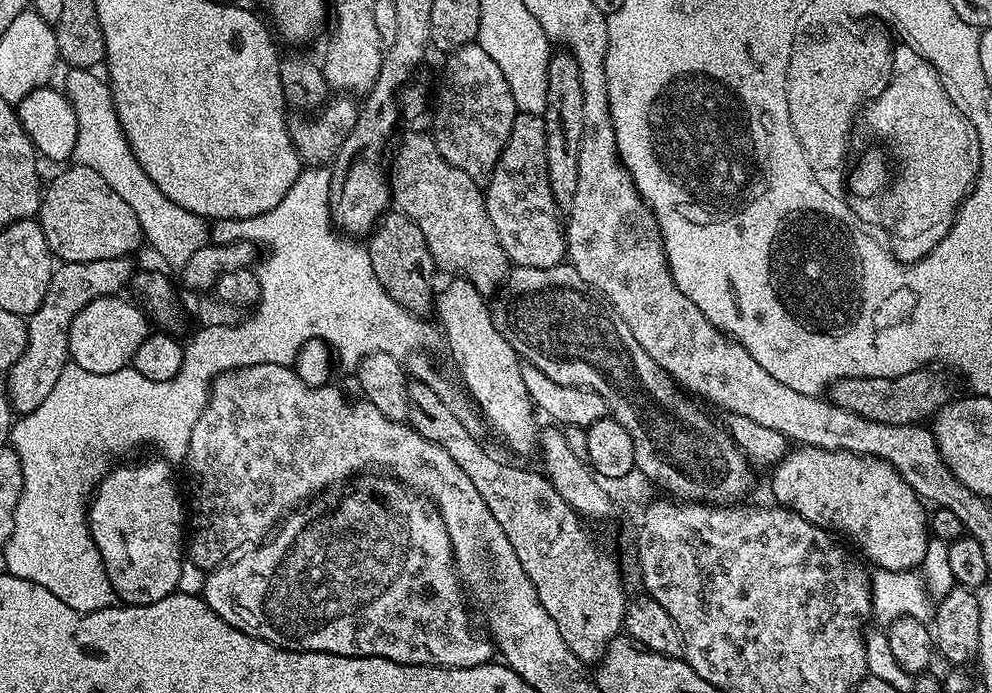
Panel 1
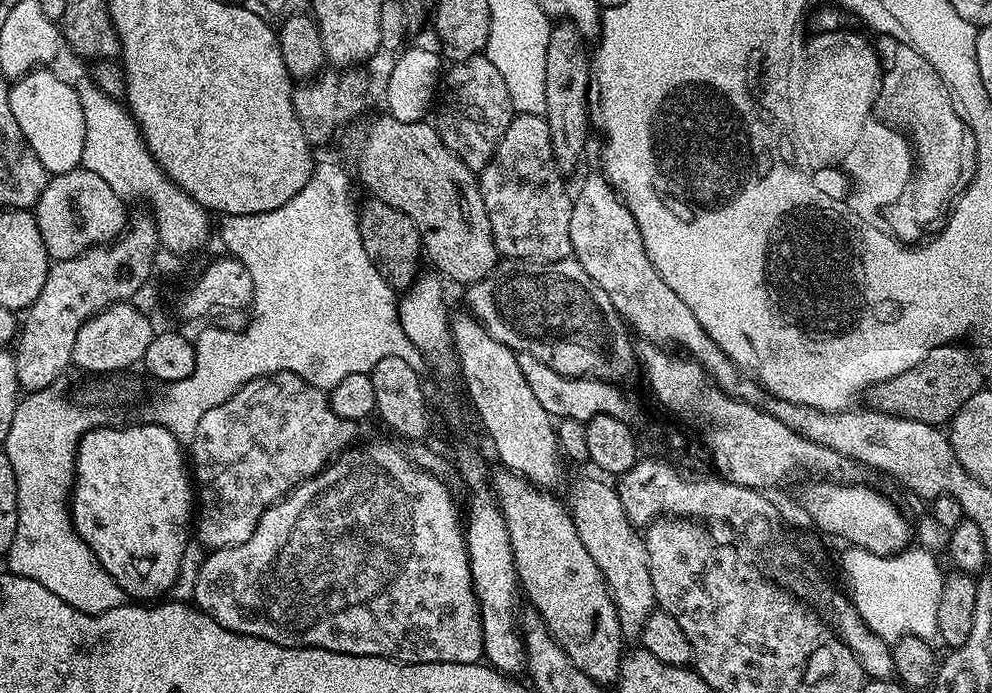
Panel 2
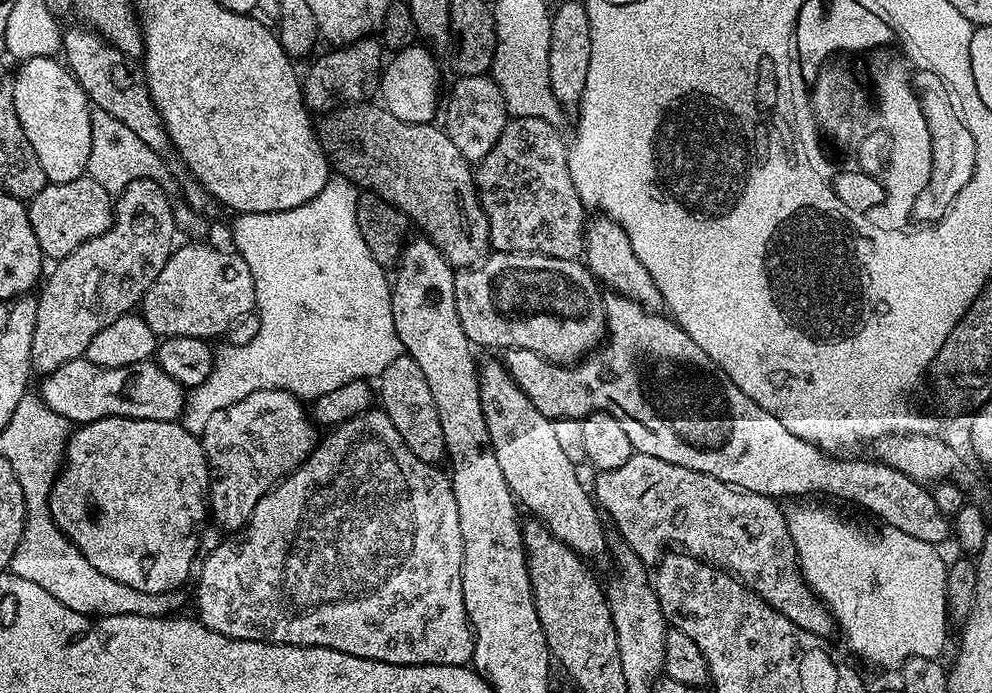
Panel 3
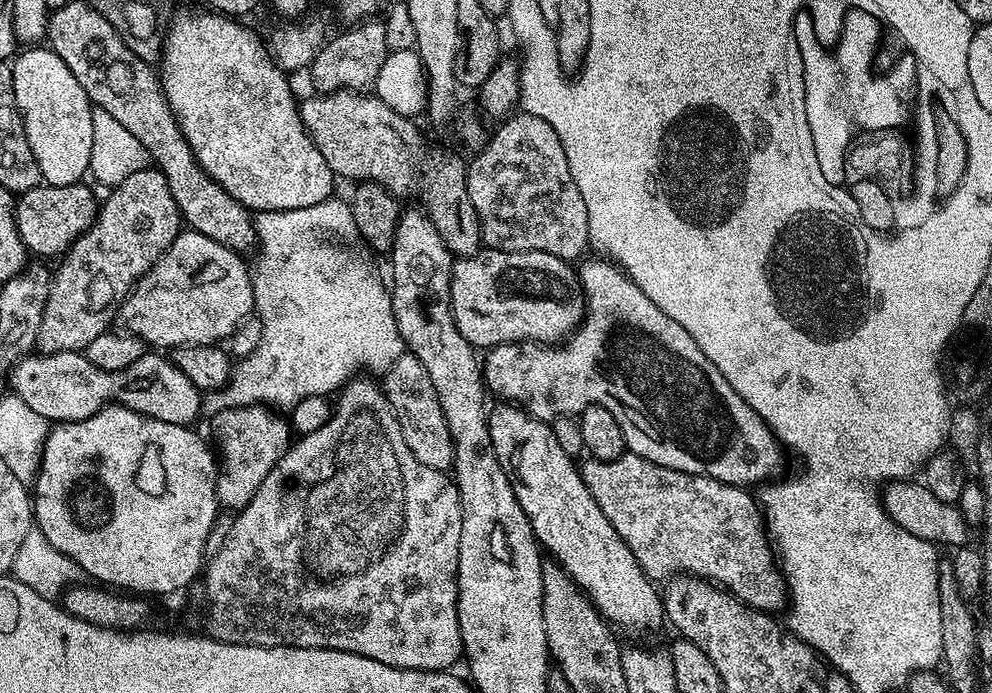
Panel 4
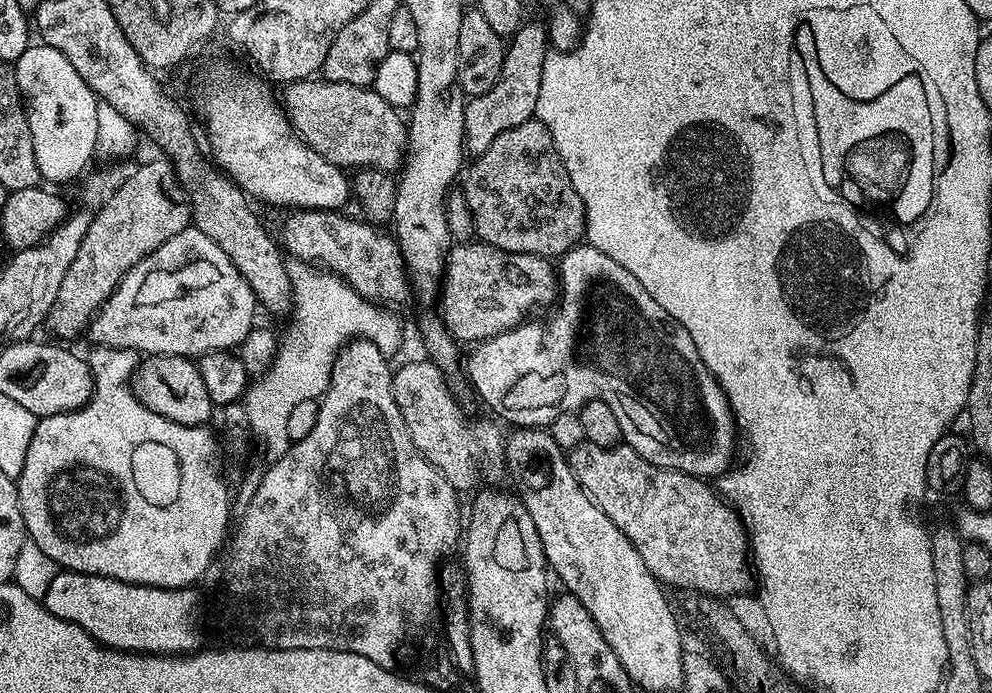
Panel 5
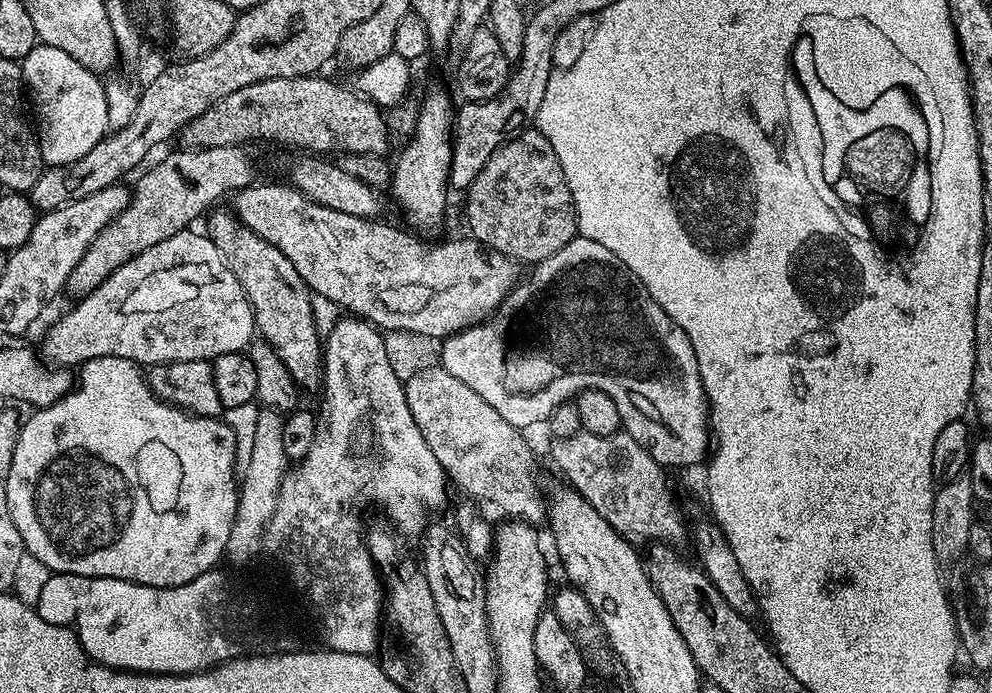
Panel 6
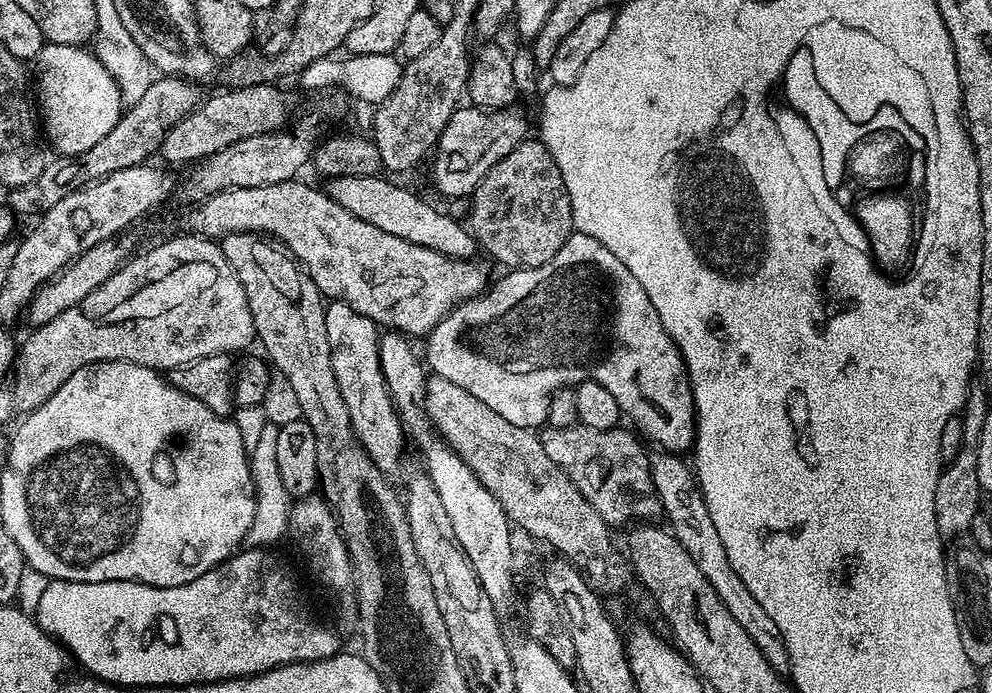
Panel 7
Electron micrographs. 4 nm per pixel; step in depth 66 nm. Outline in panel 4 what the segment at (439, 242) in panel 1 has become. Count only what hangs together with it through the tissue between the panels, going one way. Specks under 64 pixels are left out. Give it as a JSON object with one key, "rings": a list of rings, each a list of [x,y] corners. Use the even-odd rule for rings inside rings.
{"rings":[[[364,92],[312,94],[309,100],[301,99],[299,105],[304,129],[318,146],[318,154],[326,158],[333,177],[345,176],[351,182],[369,180],[381,184],[394,197],[409,196],[409,201],[419,202],[453,257],[481,251],[480,223],[474,202],[470,202],[465,161],[435,152],[424,141],[415,119],[390,110],[375,94]]]}

